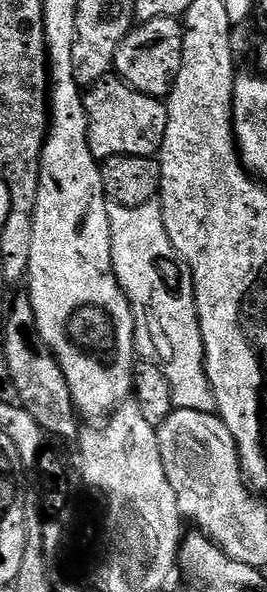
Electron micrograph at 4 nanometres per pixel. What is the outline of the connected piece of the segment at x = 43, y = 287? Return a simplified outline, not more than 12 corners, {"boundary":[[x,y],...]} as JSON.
{"boundary":[[81,87],[49,90],[25,293],[70,401],[133,390]]}

